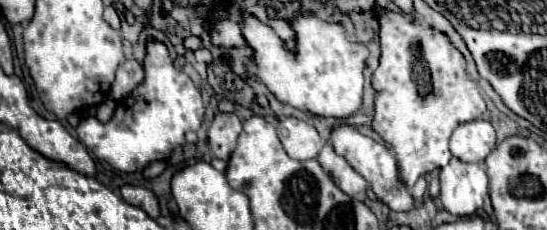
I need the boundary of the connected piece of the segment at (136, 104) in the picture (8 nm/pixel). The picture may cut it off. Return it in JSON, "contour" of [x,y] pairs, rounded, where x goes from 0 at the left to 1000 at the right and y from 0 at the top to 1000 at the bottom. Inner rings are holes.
{"contour":[[[276,165],[265,191],[265,339],[225,435],[214,443],[207,513],[183,530],[159,513],[141,548],[144,609],[181,687],[221,748],[258,748],[280,704],[294,704],[316,678],[327,635],[338,635],[338,583],[364,565],[375,457],[367,400],[349,339],[316,287],[309,217],[298,183]]]}

